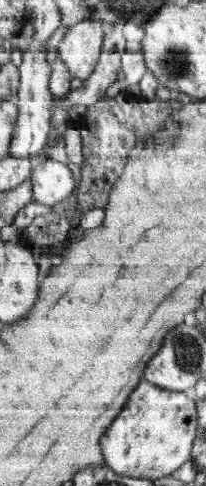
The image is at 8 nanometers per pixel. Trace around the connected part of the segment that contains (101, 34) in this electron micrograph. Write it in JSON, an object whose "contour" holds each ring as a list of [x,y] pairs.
{"contour":[[[84,20],[68,28],[58,53],[74,78],[84,81],[92,76],[103,53],[106,30],[107,26],[96,20]]]}

